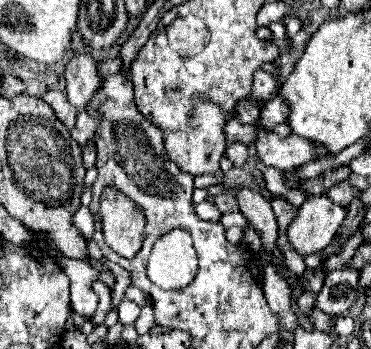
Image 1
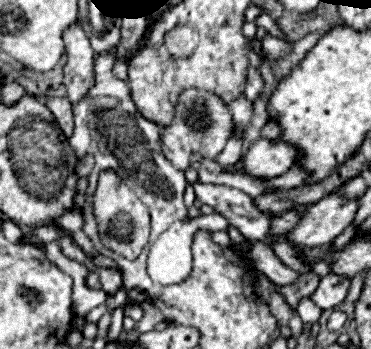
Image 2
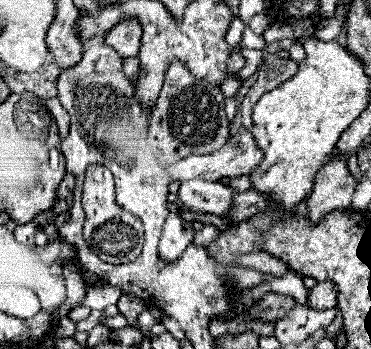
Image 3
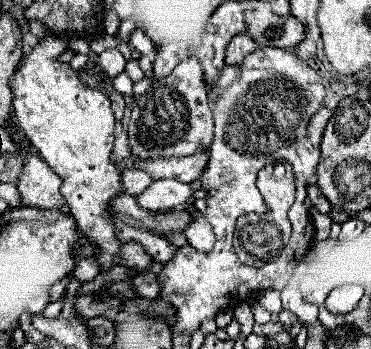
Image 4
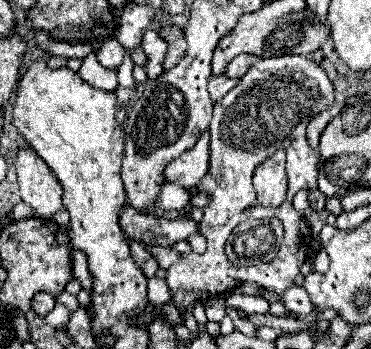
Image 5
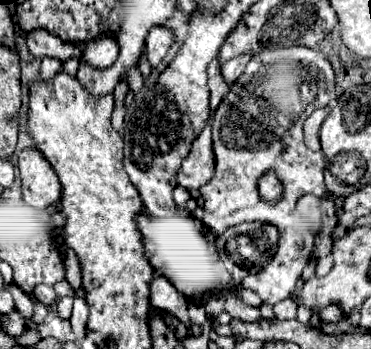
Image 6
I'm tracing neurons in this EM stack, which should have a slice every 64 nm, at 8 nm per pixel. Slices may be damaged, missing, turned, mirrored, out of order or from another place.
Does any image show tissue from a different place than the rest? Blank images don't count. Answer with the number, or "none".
none

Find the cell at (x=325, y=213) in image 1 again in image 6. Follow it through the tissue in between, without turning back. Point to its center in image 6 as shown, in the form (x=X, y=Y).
(x=41, y=188)

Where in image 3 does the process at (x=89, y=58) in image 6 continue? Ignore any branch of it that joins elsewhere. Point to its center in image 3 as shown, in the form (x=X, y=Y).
(x=254, y=57)

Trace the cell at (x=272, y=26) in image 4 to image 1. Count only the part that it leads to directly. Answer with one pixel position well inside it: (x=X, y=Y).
(x=164, y=82)

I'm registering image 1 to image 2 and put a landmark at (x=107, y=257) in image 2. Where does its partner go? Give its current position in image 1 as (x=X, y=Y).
(x=104, y=259)

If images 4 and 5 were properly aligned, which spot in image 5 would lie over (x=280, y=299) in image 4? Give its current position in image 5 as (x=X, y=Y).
(x=281, y=295)

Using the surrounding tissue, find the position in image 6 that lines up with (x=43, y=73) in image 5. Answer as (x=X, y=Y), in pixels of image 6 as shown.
(x=43, y=75)

